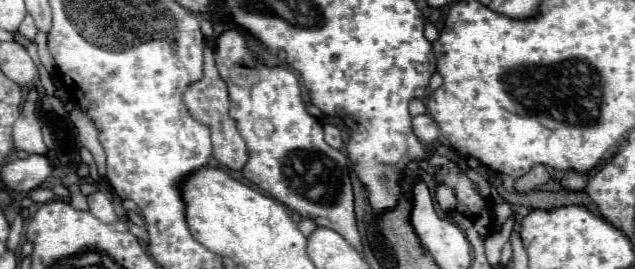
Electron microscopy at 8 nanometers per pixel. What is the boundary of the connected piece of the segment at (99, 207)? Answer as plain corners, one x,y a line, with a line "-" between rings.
90,193
88,205
90,205
90,213
98,217
102,223
116,221
116,213
112,209
112,199
108,193

